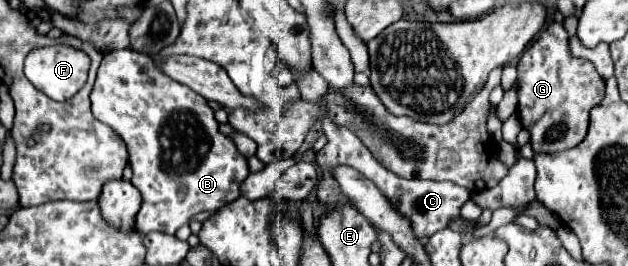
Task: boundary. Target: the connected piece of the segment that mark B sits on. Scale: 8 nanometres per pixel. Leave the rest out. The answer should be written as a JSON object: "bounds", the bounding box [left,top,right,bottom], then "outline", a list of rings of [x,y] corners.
{"bounds":[91,49,249,235],"outline":[[[131,49],[105,53],[91,91],[91,111],[99,121],[113,127],[129,149],[129,165],[133,169],[131,183],[143,197],[135,223],[139,233],[145,235],[151,231],[161,231],[173,235],[181,225],[189,223],[193,215],[217,211],[225,203],[239,197],[239,185],[249,175],[247,159],[239,153],[235,143],[219,131],[219,123],[207,99],[163,75],[151,57]]]}

